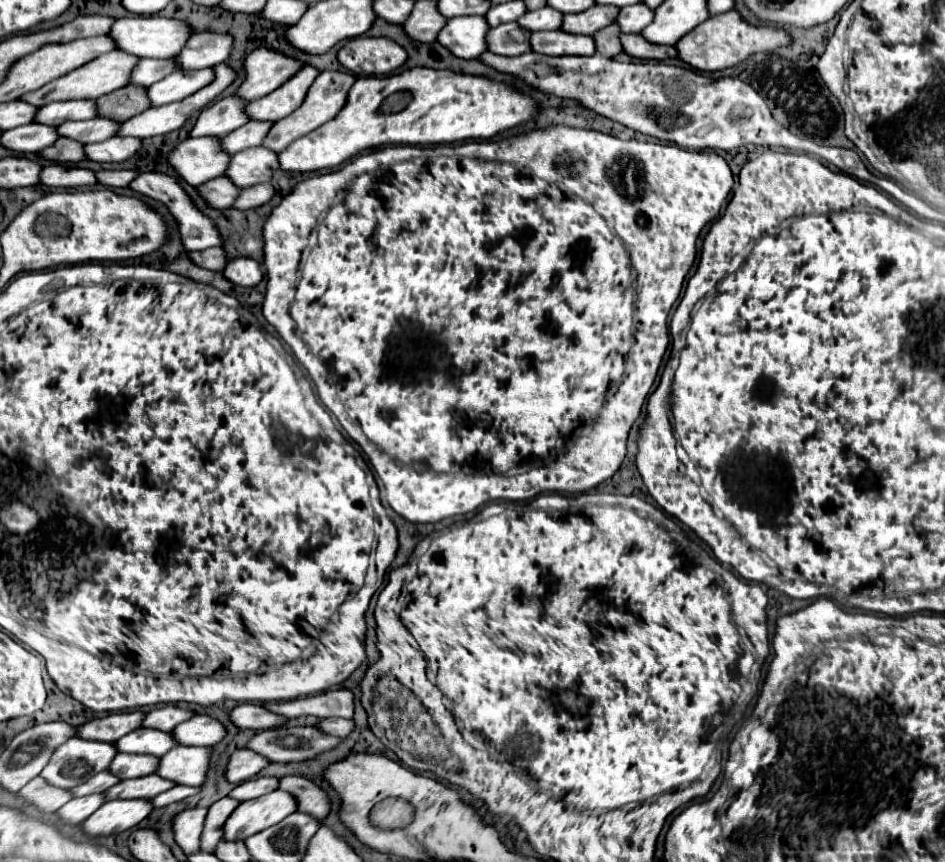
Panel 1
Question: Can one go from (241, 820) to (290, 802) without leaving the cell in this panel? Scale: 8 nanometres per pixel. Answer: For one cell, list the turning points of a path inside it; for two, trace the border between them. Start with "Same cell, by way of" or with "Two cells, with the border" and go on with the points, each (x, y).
Same cell, by way of (264, 805)

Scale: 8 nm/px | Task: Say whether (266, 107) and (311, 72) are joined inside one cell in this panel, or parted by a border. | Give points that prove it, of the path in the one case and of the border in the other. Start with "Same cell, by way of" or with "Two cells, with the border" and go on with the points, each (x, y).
Same cell, by way of (287, 89)

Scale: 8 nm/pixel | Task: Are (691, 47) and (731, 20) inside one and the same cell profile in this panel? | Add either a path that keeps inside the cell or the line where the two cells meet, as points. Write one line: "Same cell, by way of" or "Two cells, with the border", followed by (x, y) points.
Same cell, by way of (702, 47)

